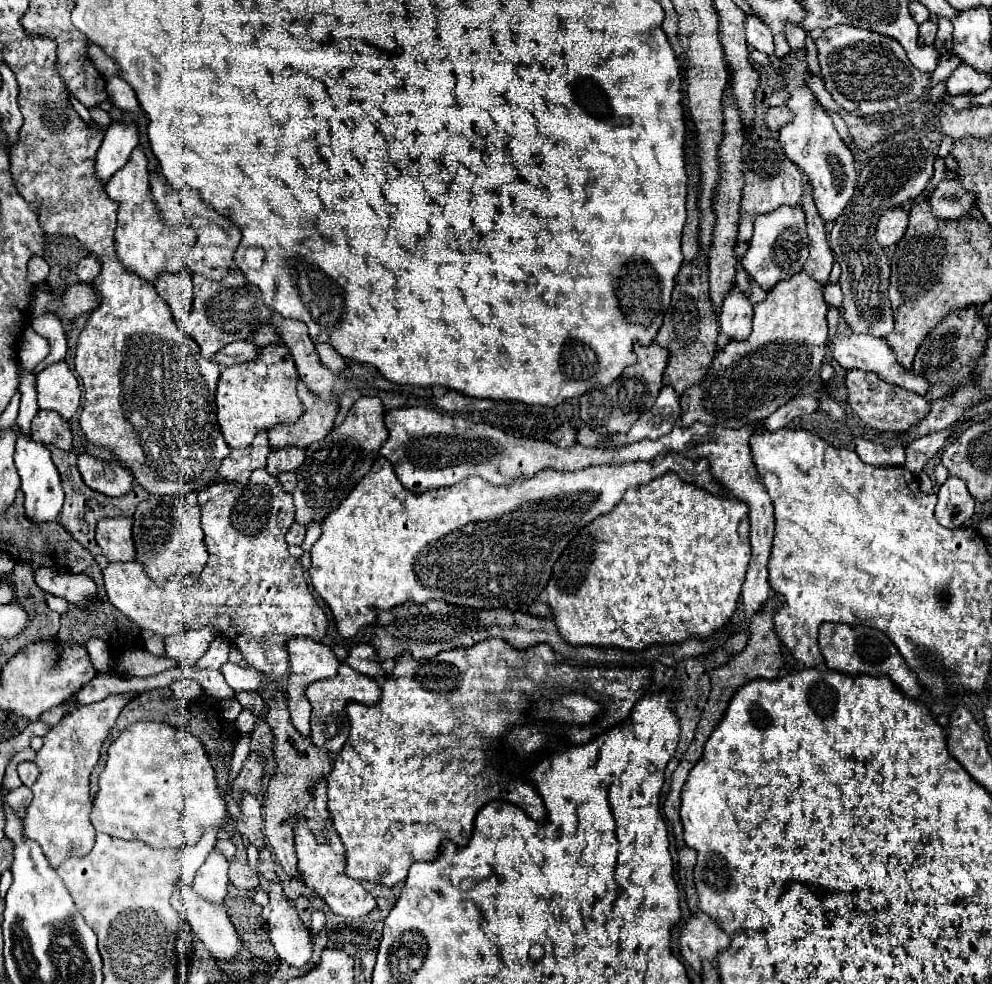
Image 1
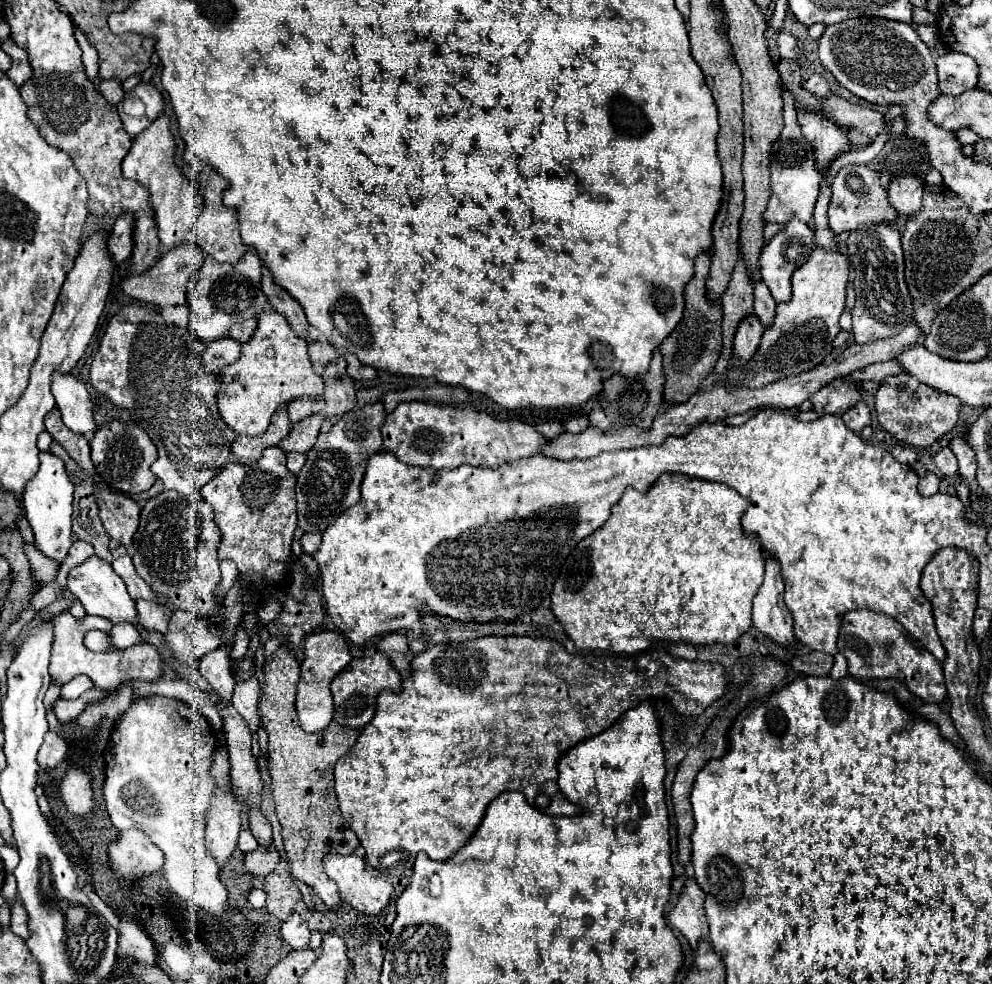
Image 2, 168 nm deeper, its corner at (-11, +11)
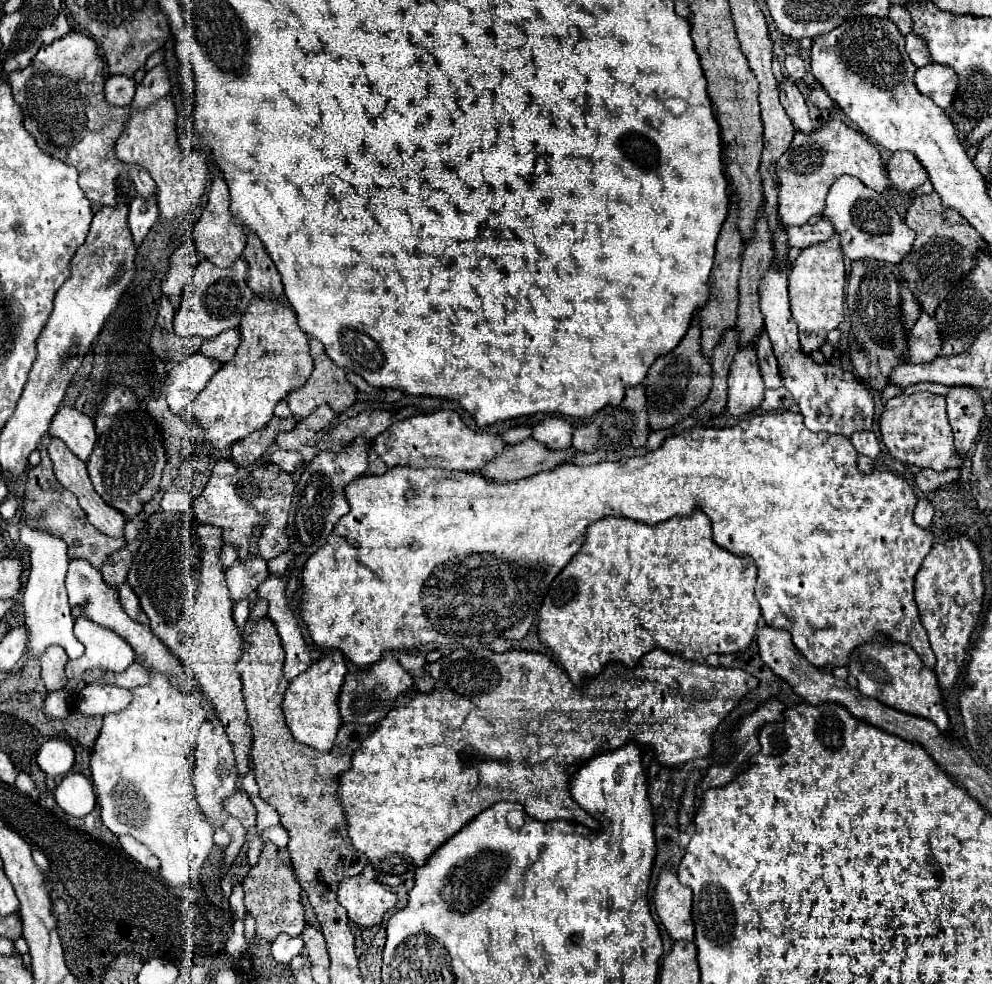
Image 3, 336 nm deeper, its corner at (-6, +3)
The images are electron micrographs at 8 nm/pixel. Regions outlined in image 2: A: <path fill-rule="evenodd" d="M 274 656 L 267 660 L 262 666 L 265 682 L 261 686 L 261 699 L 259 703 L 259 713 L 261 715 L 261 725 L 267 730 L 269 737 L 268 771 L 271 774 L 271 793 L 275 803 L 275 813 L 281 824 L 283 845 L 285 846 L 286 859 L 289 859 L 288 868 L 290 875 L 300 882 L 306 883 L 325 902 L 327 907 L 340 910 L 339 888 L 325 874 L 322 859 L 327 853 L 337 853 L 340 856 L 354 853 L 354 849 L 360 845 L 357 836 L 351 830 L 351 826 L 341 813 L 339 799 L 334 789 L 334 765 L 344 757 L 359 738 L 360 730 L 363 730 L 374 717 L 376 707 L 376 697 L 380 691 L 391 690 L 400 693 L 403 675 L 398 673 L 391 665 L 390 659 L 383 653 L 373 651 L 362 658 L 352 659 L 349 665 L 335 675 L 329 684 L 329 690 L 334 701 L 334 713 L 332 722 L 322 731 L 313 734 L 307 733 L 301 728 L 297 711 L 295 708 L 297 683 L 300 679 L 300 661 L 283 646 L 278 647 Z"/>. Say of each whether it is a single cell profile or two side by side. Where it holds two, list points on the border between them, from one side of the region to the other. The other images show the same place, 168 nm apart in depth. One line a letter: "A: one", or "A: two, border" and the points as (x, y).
A: two, border (332, 722), (336, 721), (342, 725), (359, 730)

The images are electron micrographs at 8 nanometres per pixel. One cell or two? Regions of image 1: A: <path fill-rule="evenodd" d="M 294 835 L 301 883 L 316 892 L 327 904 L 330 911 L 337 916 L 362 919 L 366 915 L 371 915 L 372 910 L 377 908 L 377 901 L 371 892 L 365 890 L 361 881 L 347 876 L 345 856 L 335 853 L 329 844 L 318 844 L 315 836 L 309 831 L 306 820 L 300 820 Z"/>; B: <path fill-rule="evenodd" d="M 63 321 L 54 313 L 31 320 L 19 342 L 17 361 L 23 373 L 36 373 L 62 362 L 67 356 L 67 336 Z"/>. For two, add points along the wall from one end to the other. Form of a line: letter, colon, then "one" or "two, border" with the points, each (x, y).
A: one
B: two, border (31, 325), (47, 341), (50, 347), (47, 355), (33, 370), (35, 372)

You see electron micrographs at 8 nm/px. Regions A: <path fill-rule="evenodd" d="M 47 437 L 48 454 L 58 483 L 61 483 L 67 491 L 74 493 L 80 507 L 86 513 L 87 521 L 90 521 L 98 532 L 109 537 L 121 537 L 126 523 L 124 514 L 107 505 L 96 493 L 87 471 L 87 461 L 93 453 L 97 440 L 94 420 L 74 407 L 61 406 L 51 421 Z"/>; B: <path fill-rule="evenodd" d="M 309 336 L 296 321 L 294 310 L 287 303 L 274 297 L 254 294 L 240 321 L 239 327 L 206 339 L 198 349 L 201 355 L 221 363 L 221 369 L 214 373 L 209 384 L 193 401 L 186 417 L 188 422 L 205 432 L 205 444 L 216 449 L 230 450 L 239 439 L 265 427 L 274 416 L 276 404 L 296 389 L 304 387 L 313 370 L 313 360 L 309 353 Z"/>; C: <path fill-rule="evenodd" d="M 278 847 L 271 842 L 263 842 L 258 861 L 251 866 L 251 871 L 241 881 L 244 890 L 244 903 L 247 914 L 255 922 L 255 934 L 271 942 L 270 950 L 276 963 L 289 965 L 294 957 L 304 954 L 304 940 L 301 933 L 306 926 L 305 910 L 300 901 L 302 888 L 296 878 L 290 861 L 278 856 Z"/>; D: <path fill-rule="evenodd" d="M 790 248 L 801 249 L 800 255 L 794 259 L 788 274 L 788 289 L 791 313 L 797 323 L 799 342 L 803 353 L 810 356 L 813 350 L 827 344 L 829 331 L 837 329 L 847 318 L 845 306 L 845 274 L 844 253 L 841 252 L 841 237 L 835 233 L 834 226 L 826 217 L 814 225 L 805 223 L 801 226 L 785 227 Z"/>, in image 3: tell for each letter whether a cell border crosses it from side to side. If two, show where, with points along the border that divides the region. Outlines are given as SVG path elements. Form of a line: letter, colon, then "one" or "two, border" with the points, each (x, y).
A: two, border (48, 439), (51, 436), (59, 438), (75, 456), (86, 462)
B: two, border (237, 328), (239, 343), (231, 359), (221, 364)
C: two, border (300, 936), (291, 936), (281, 932), (270, 941)
D: two, border (834, 233), (817, 242), (801, 249)

